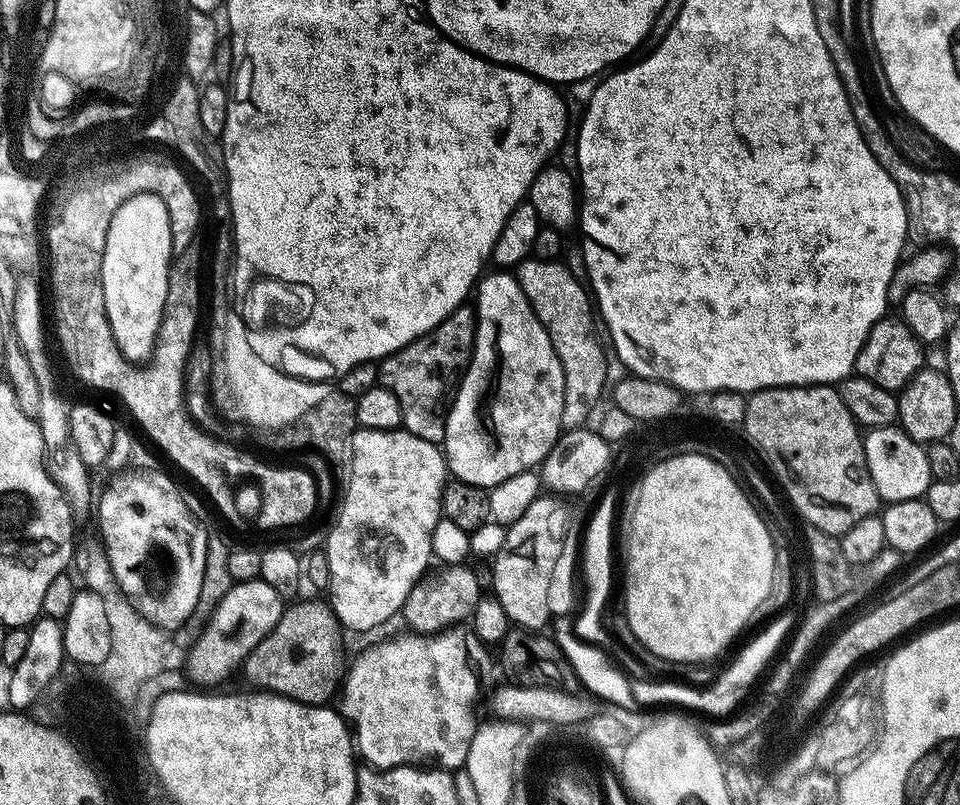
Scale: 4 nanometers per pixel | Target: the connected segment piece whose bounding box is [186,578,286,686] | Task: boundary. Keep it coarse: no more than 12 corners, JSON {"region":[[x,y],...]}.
{"region":[[233,583],[191,648],[187,679],[222,683],[278,626],[285,597]]}

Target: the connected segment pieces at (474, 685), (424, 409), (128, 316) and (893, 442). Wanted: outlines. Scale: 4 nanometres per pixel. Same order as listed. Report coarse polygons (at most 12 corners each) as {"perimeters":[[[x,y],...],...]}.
{"perimeters":[[[468,626],[349,663],[338,711],[365,765],[464,767],[478,727]],[[476,310],[385,356],[403,431],[443,445],[472,361]],[[166,203],[118,206],[102,288],[128,360],[152,355],[174,257]],[[899,426],[863,437],[881,501],[921,499],[932,484],[925,445]]]}

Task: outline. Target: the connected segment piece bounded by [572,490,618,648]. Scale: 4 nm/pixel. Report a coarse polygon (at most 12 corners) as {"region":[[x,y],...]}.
{"region":[[606,491],[581,533],[584,604],[572,624],[600,648],[612,590],[618,496]]}

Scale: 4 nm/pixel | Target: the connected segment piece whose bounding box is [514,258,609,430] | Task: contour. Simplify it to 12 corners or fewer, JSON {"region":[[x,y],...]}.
{"region":[[560,260],[514,275],[562,362],[562,429],[585,427],[608,360],[593,297]]}

